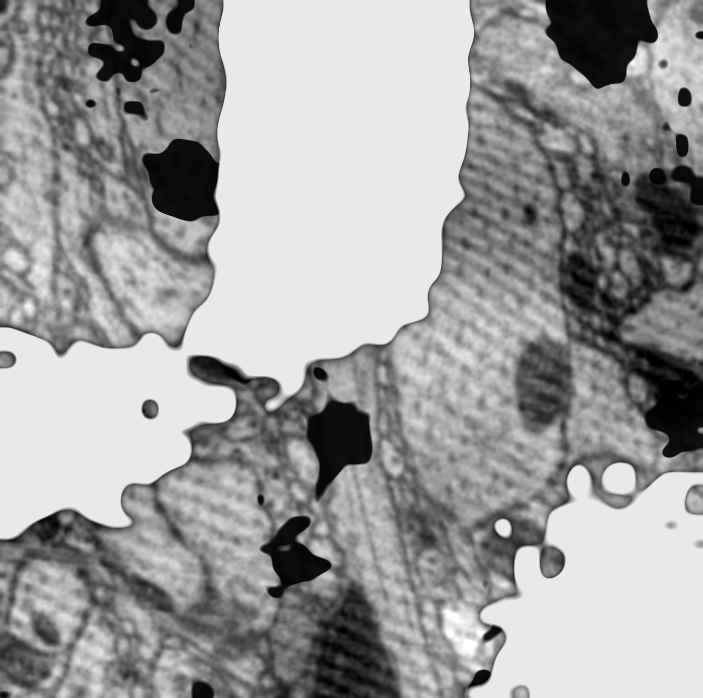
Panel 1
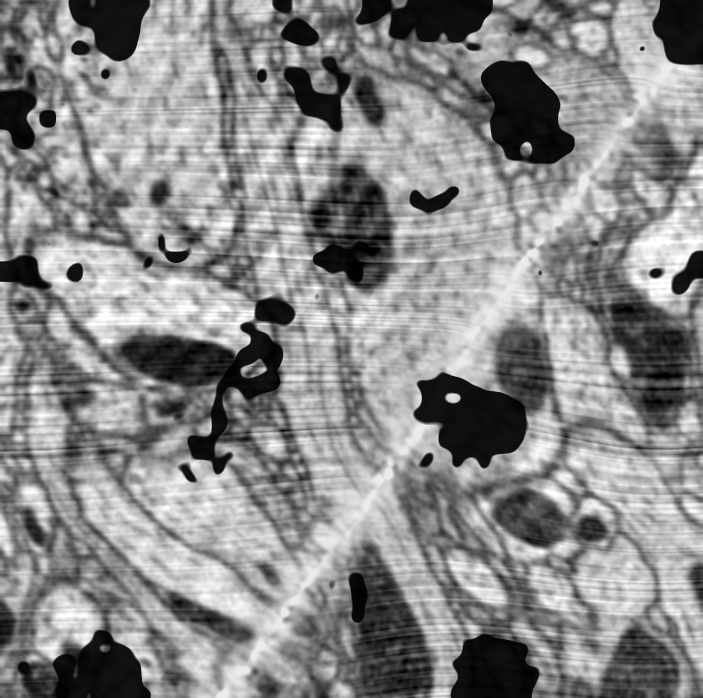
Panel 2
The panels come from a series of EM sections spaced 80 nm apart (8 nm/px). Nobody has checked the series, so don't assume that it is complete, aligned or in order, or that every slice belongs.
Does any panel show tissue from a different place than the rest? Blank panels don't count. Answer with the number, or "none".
none

